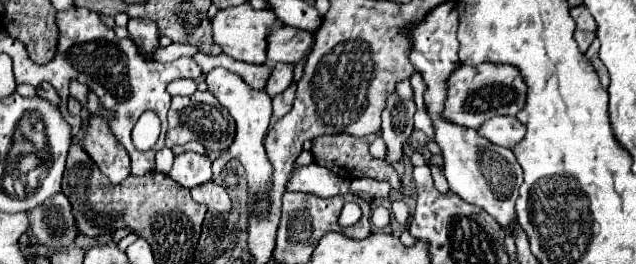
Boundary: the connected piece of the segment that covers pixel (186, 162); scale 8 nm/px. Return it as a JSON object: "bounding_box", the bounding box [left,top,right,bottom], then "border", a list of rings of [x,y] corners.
{"bounding_box":[169,152,211,188],"border":[[[183,152],[175,156],[175,164],[169,170],[169,178],[173,178],[183,188],[195,188],[211,180],[211,160],[207,154]]]}

